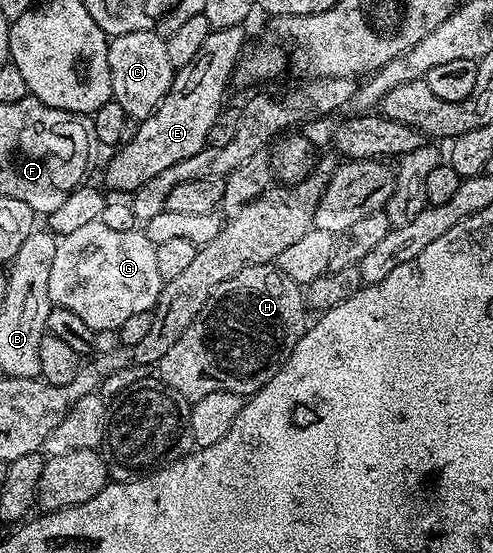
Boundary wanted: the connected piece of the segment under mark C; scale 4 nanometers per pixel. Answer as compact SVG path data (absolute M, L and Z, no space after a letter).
M157 29L145 30L144 32L124 32L113 35L109 39L108 48L108 68L110 69L110 93L113 101L124 108L127 118L137 118L139 120L152 116L162 105L164 96L170 91L171 84L174 83L176 67L172 60L168 60L168 48L166 39L159 36Z

